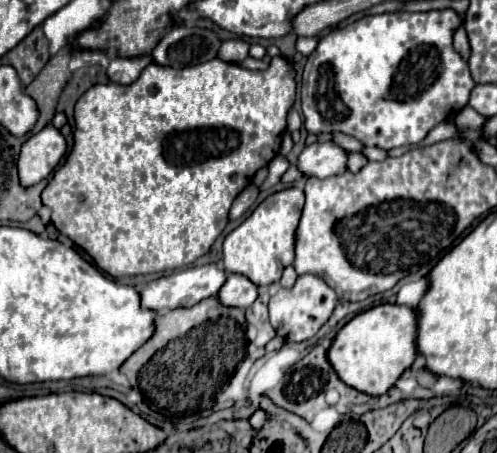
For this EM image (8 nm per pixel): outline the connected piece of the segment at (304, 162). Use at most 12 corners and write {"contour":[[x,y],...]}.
{"contour":[[332,141],[312,143],[298,157],[304,177],[346,171],[346,151]]}

